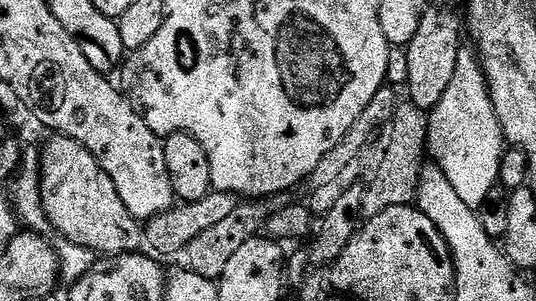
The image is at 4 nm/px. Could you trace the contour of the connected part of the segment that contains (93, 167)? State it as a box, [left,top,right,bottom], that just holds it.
[38,135,145,255]

